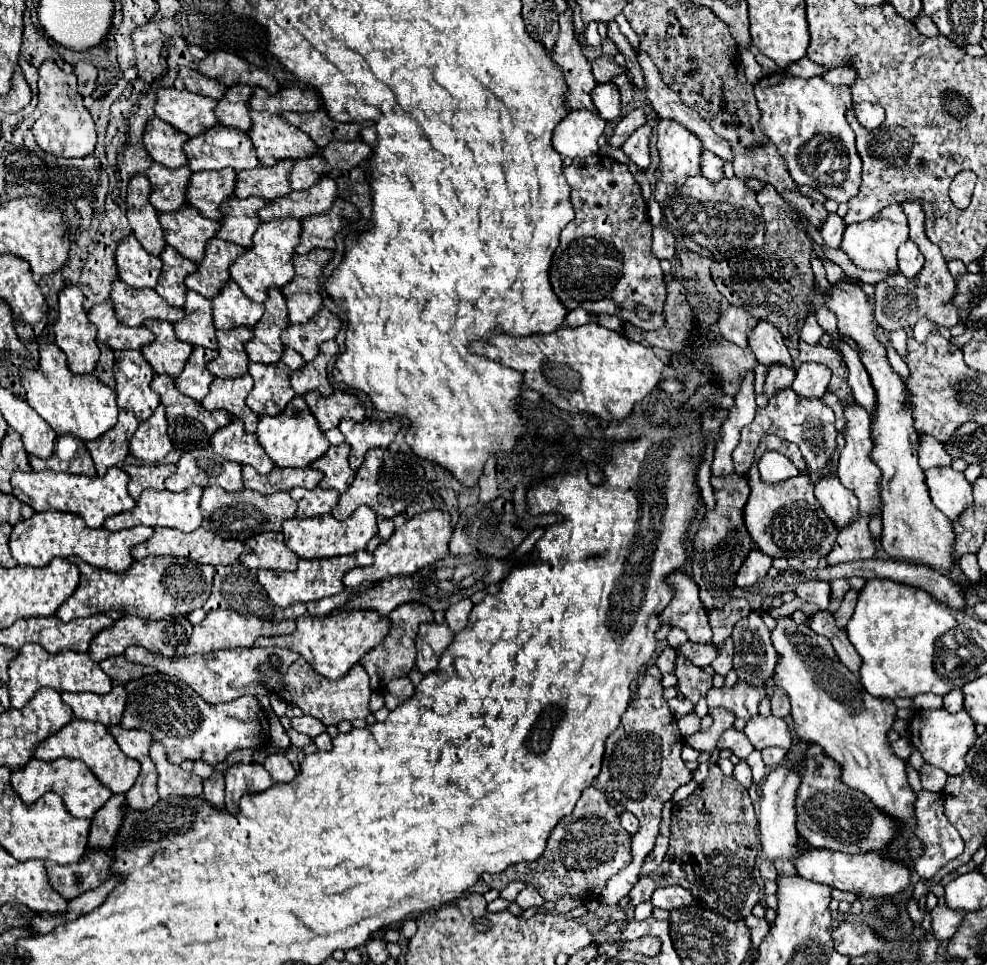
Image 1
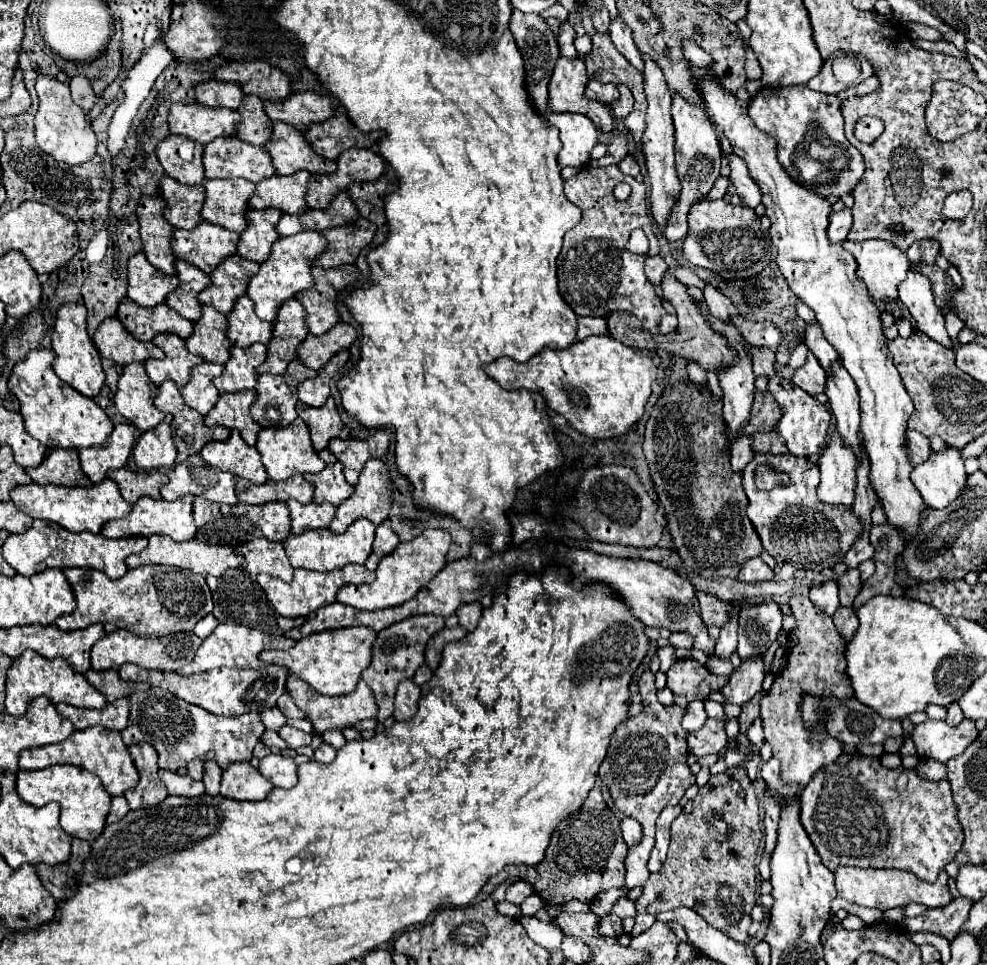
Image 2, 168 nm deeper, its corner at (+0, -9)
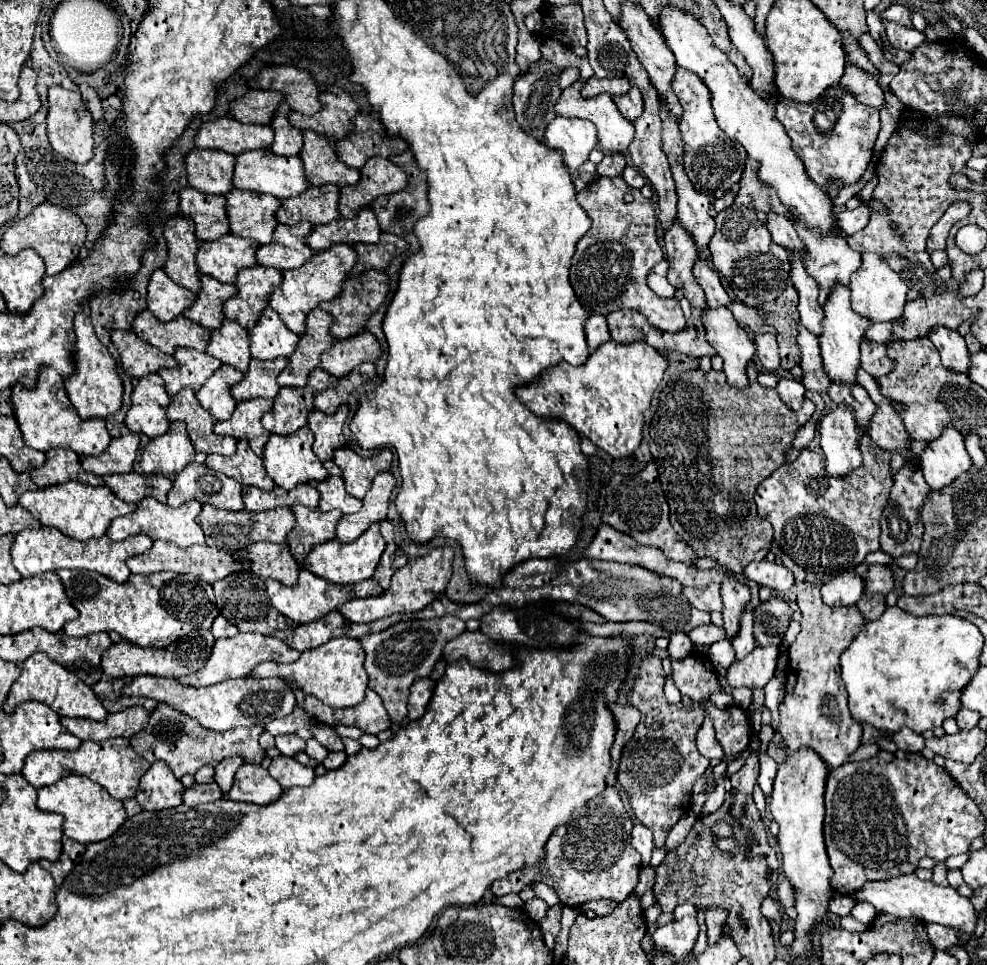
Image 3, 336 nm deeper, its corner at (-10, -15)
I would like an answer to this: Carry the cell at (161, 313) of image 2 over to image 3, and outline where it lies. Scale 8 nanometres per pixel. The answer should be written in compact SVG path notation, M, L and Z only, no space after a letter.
M143 310L133 324L133 332L163 354L173 354L177 348L205 350L211 340L211 330L179 316L171 322L159 322L149 310Z

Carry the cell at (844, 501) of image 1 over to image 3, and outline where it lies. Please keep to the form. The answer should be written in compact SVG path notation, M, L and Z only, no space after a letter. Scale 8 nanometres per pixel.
M849 406L829 408L817 430L821 434L827 472L831 476L843 476L861 464L857 440L861 438L863 430Z

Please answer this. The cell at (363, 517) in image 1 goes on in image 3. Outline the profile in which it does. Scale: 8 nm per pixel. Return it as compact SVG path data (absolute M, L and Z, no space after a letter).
M371 524L351 544L343 544L337 538L327 544L319 544L319 548L315 548L315 552L311 552L311 556L307 556L305 568L329 582L335 582L335 584L357 584L357 582L363 582L373 576L383 550L385 550L385 540L379 532L379 524Z

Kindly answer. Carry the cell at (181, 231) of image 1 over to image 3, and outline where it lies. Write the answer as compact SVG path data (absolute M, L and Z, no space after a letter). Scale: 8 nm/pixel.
M233 234L221 236L215 242L201 242L199 252L197 252L197 268L199 268L201 274L209 274L209 276L217 278L219 282L235 284L239 270L249 268L249 266L257 266L257 258L255 258L257 248L259 248L259 244L255 240L239 238L239 236L233 236Z

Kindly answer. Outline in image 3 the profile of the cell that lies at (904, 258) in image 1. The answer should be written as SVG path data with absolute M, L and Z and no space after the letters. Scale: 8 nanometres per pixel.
M935 328L929 340L939 350L941 364L945 368L949 368L955 374L969 374L969 352L963 336L957 330L951 332L947 328Z

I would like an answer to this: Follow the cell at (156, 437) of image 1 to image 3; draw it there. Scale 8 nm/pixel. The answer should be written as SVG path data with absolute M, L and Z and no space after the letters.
M171 422L167 434L153 438L141 452L145 474L177 474L195 460L195 448L183 422Z

